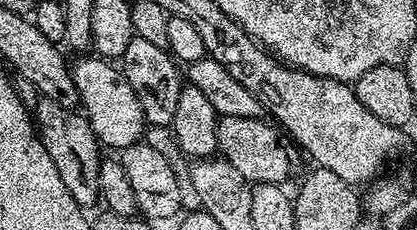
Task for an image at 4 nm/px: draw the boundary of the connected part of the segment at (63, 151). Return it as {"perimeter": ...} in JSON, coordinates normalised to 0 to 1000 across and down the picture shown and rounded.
{"perimeter":[[[98,417],[84,452],[84,552],[113,670],[122,670],[122,704],[132,704],[132,739],[141,739],[141,774],[151,774],[151,809],[161,809],[161,843],[197,896],[235,883],[242,848],[237,722],[247,661],[213,517],[192,483],[153,470],[141,443]]]}

